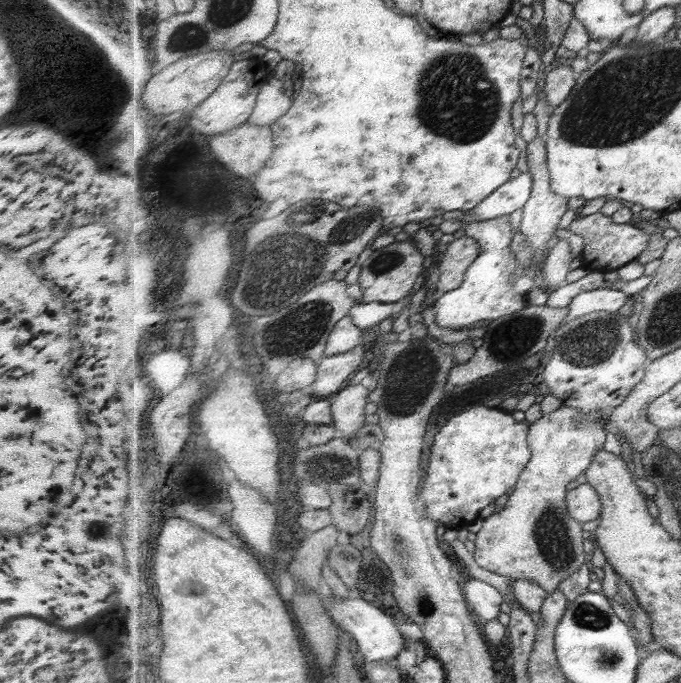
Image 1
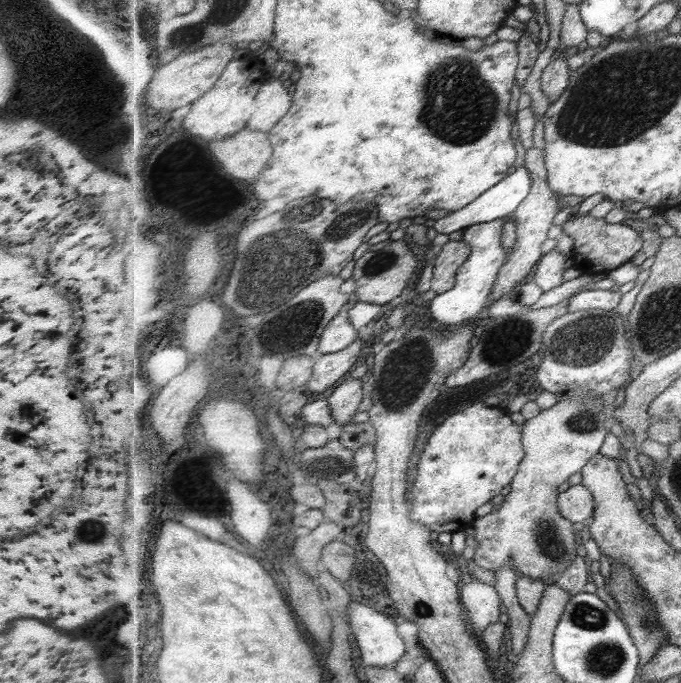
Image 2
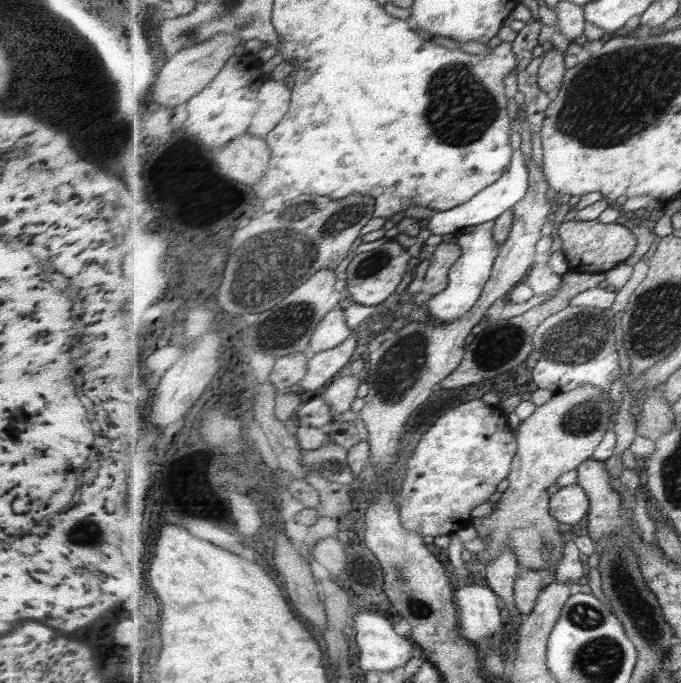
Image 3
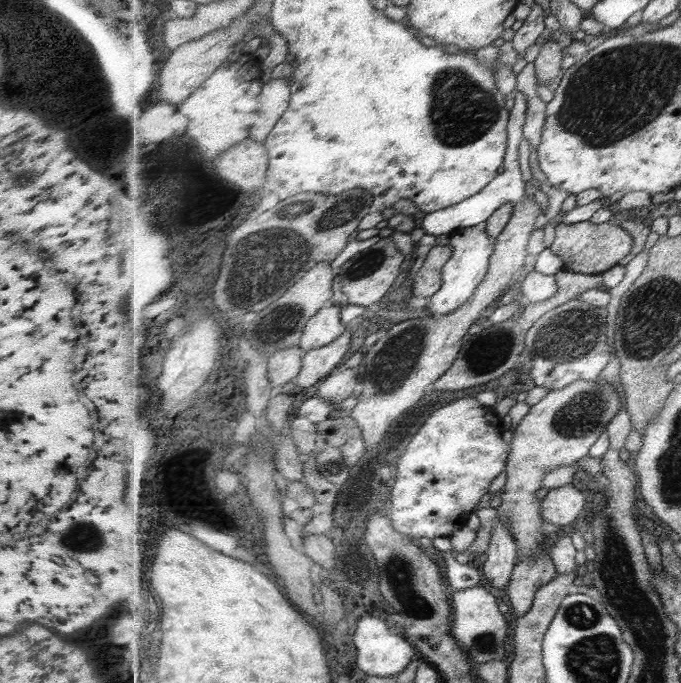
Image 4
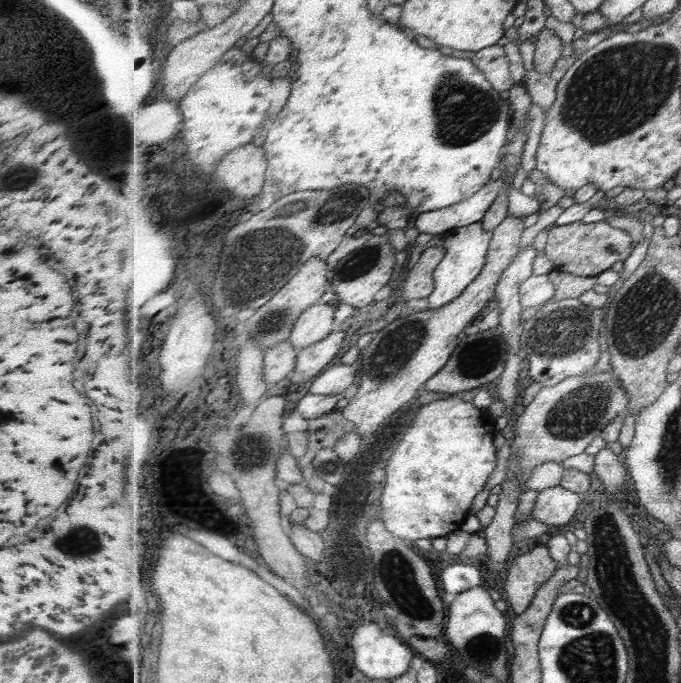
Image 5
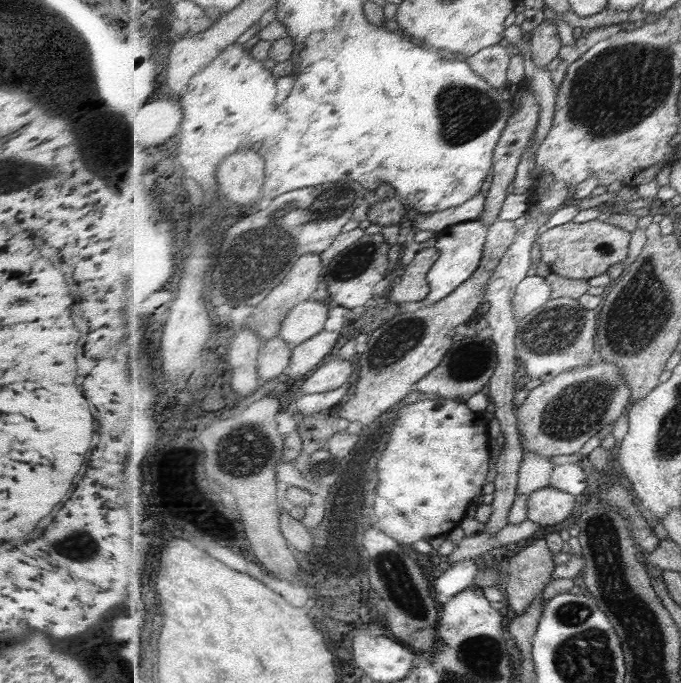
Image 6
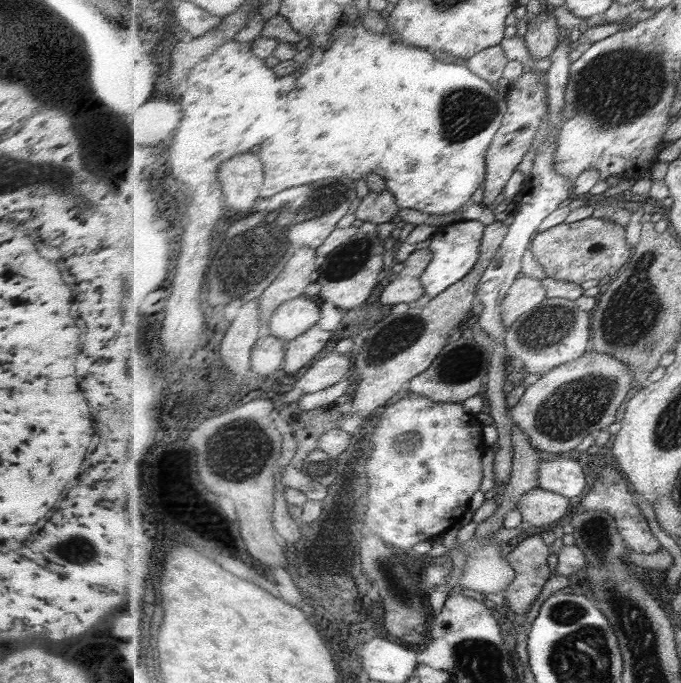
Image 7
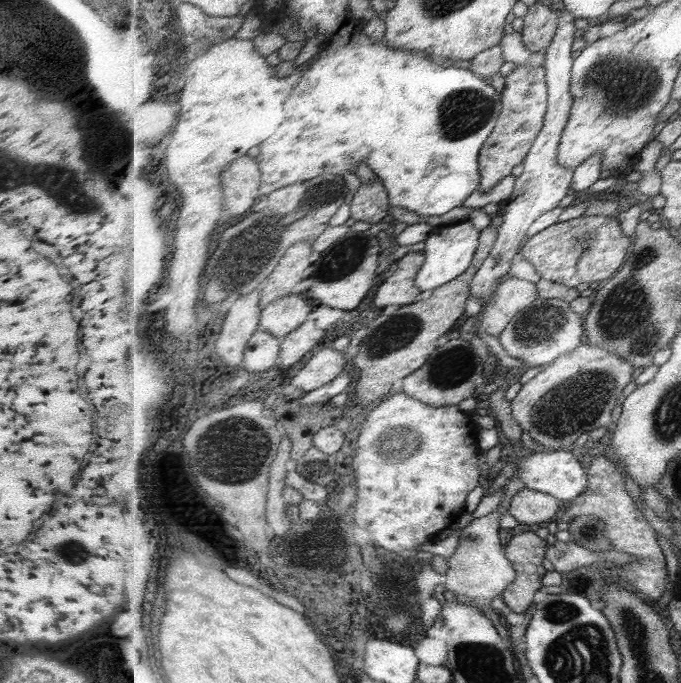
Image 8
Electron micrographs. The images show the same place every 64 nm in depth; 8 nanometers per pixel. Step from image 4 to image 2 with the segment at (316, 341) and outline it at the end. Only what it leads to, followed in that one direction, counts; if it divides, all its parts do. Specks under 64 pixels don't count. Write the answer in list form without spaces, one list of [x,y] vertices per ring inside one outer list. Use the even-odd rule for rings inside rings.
[[[350,307],[343,308],[343,312],[337,314],[327,325],[321,337],[321,345],[317,349],[317,357],[327,355],[347,348],[357,339],[357,329],[350,321]]]

